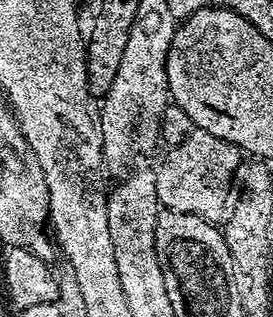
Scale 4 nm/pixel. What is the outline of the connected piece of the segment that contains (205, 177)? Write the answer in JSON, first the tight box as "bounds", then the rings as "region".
{"bounds":[155,129,239,223],"region":[[[195,129],[189,140],[185,140],[185,144],[170,147],[166,153],[163,163],[155,170],[160,207],[182,214],[192,214],[204,218],[207,222],[222,223],[229,210],[227,197],[231,194],[231,181],[239,170],[239,147],[209,132]]]}

